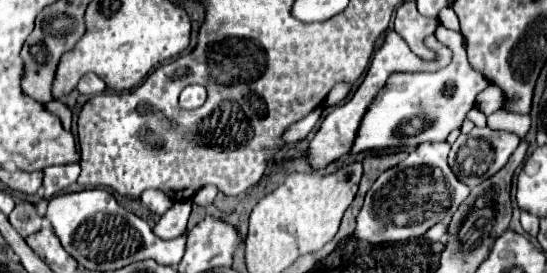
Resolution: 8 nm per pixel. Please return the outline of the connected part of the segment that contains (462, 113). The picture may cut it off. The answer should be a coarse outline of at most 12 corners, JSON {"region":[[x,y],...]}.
{"region":[[460,33],[436,39],[452,63],[394,73],[352,153],[446,141],[490,79]]}

